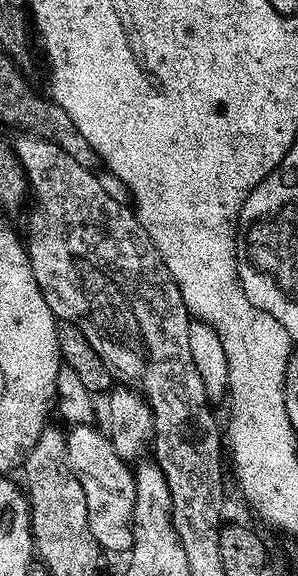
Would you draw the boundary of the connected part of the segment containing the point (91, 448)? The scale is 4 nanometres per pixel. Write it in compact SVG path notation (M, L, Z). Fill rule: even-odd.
M87 422L74 425L72 432L66 433L67 461L73 474L79 476L81 486L85 490L87 509L89 510L89 530L93 530L93 538L97 538L100 549L111 552L130 553L131 519L135 505L135 478L128 470L128 465L113 450L113 442L108 433L98 432Z

